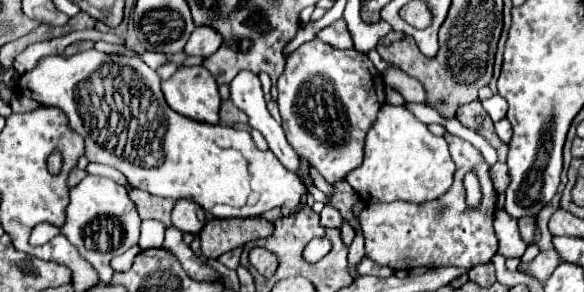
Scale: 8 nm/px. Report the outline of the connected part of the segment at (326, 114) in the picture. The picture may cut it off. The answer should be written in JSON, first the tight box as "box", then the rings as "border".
{"box":[278,39,384,183],"border":[[[316,39],[308,41],[288,57],[286,69],[278,79],[278,93],[282,129],[288,137],[288,143],[298,155],[306,157],[328,183],[344,179],[348,169],[354,169],[362,163],[366,131],[370,129],[378,109],[384,105],[382,75],[364,53],[358,53],[356,49],[340,51]]]}

